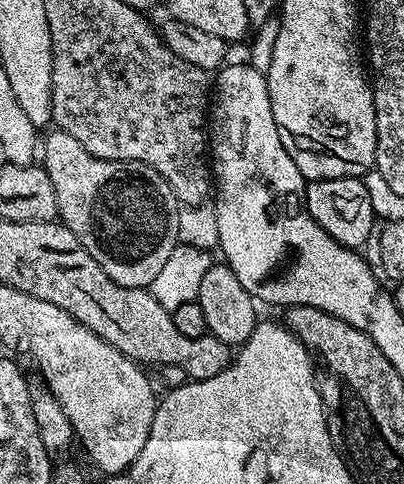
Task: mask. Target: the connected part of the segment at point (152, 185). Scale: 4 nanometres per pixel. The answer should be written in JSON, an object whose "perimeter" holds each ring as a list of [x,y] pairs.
{"perimeter":[[[61,131],[45,134],[44,137],[44,168],[52,183],[52,191],[56,193],[58,217],[61,224],[66,225],[76,239],[104,267],[104,275],[120,287],[146,289],[160,275],[164,263],[168,263],[168,255],[179,245],[177,237],[177,221],[180,202],[174,197],[174,192],[168,183],[151,165],[139,161],[109,161],[94,157],[72,135]]]}

